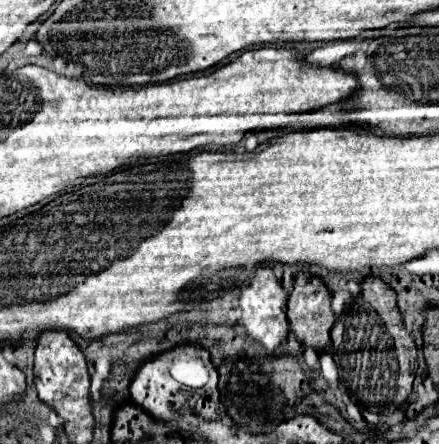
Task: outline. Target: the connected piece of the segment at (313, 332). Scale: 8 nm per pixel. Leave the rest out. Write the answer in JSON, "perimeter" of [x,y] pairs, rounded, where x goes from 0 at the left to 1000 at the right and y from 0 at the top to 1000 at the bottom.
{"perimeter":[[[681,613],[677,626],[672,626],[672,649],[658,667],[658,698],[654,698],[654,712],[658,712],[658,730],[672,748],[672,761],[695,779],[695,784],[713,784],[713,788],[740,788],[749,775],[754,775],[754,739],[763,730],[763,716],[759,716],[759,698],[754,698],[754,662],[749,653],[740,649],[740,640],[722,626],[722,622],[708,622],[699,613]]]}

